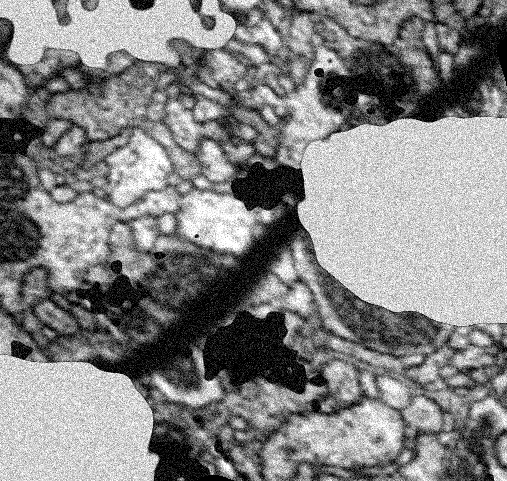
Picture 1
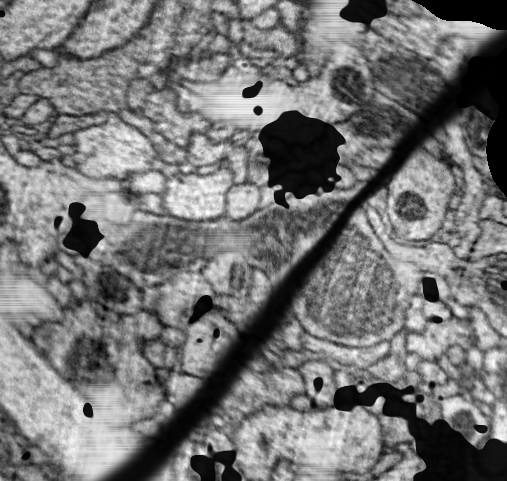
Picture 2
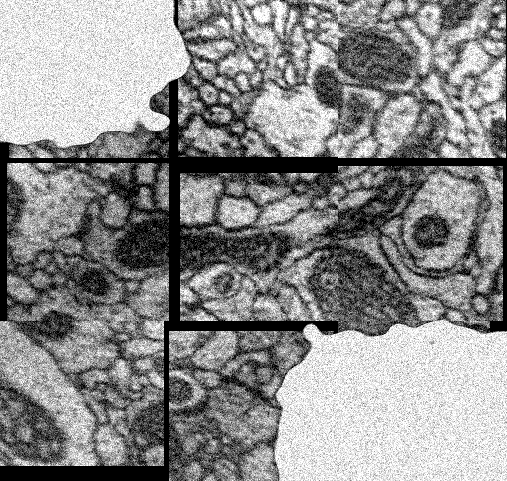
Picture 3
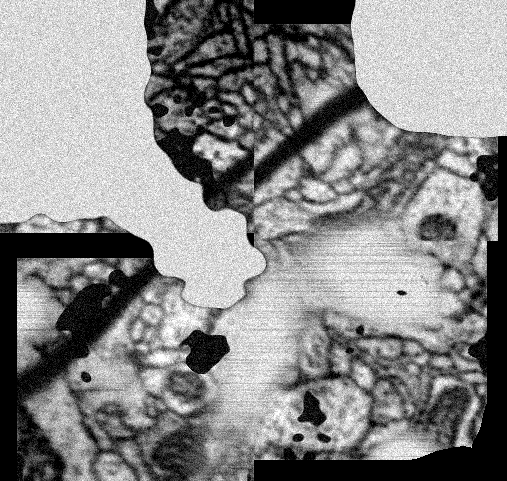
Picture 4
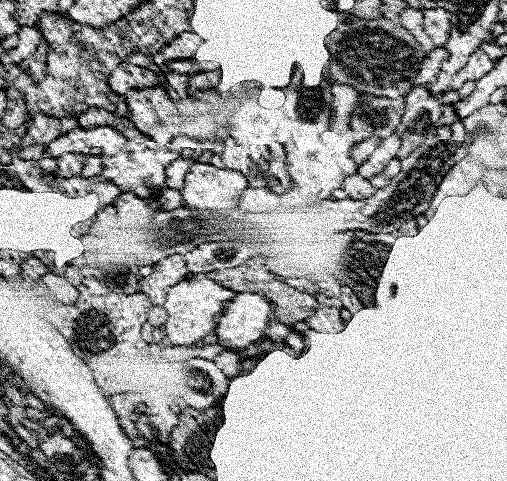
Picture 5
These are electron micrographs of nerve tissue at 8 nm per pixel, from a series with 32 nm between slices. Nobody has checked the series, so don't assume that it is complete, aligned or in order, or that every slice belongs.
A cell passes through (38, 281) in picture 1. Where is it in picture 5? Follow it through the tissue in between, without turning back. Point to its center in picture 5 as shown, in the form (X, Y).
(34, 270)

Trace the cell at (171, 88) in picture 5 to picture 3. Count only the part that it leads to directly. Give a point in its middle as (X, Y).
(208, 70)

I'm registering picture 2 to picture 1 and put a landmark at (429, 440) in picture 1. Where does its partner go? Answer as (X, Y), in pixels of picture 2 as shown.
(406, 446)

